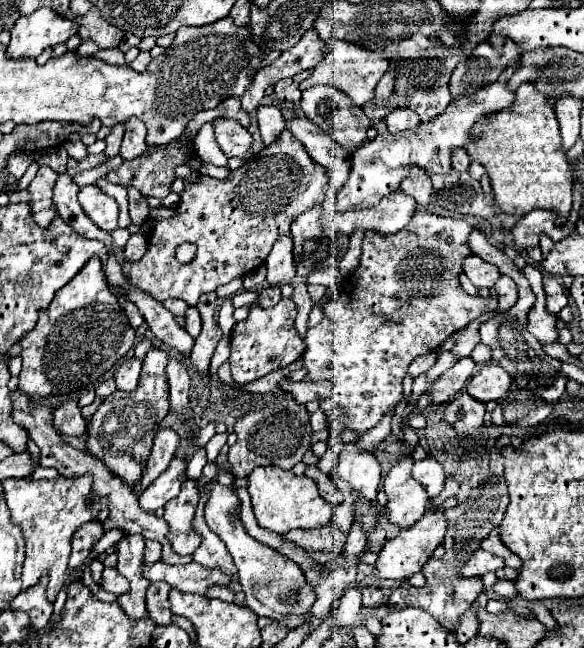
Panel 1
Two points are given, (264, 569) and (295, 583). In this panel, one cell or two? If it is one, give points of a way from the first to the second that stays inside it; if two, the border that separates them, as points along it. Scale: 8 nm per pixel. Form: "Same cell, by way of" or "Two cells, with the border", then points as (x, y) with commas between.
Same cell, by way of (280, 570)

